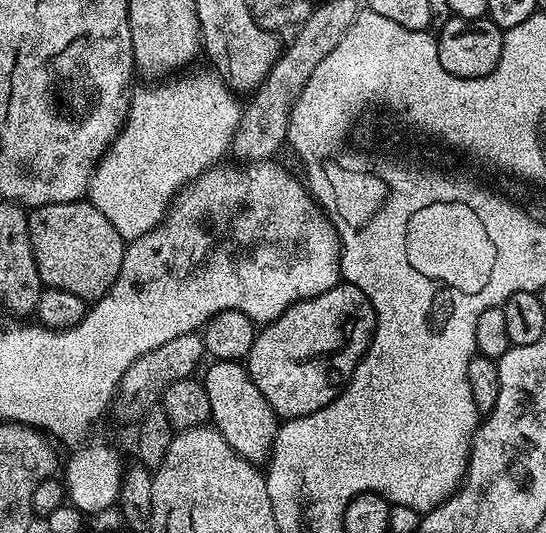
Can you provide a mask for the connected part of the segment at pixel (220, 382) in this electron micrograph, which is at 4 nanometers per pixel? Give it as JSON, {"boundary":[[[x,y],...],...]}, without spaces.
{"boundary":[[[218,360],[209,363],[202,375],[206,398],[210,398],[210,420],[217,432],[234,446],[251,464],[263,465],[272,455],[274,438],[278,427],[276,411],[262,398],[262,390],[254,386],[247,367],[234,360]]]}

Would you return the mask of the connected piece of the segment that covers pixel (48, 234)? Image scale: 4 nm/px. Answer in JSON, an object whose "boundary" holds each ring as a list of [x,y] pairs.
{"boundary":[[[85,198],[74,202],[58,202],[47,204],[41,208],[33,208],[28,213],[30,222],[30,246],[34,246],[34,262],[38,266],[41,285],[58,290],[66,290],[66,294],[78,294],[86,302],[98,302],[103,296],[108,295],[110,286],[118,278],[124,265],[124,250],[126,242],[110,226],[110,218],[102,214]]]}

